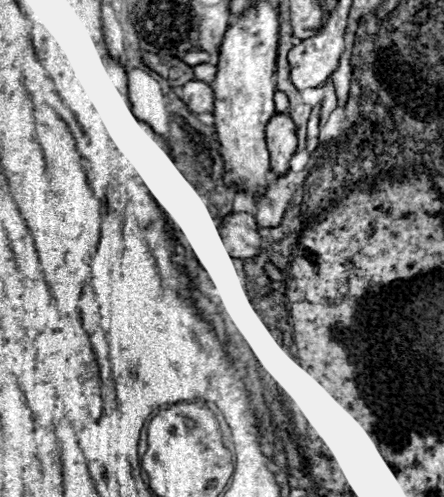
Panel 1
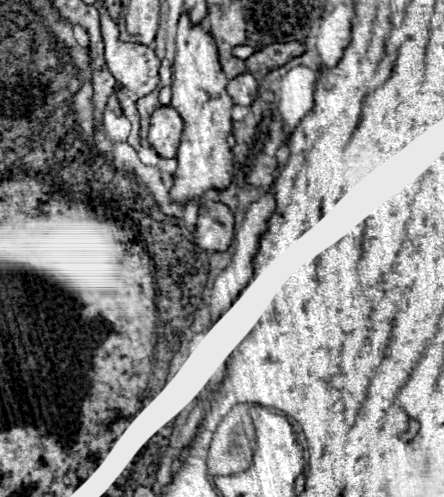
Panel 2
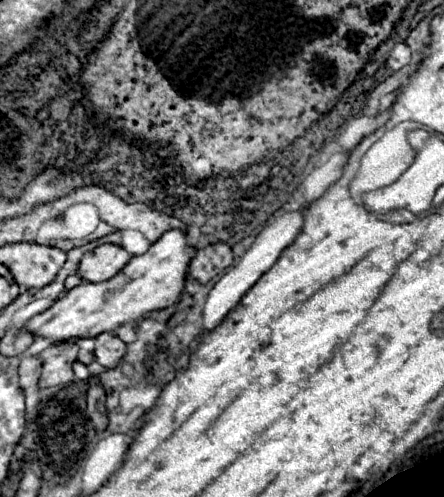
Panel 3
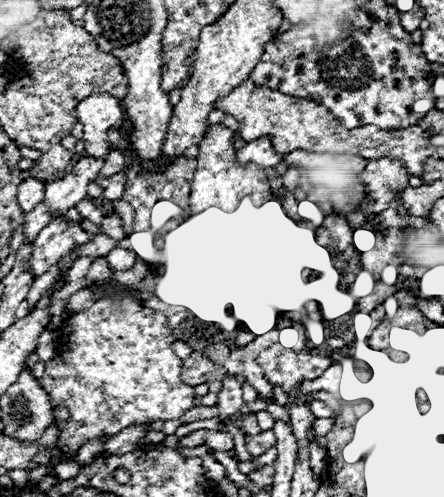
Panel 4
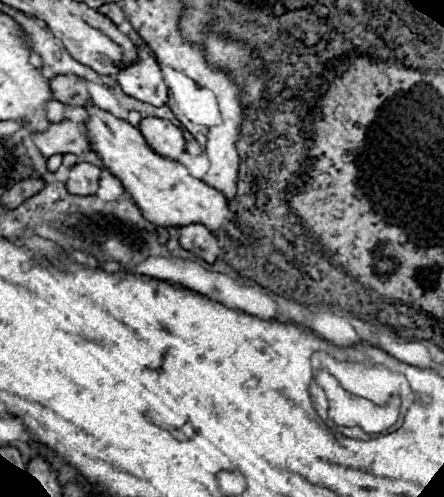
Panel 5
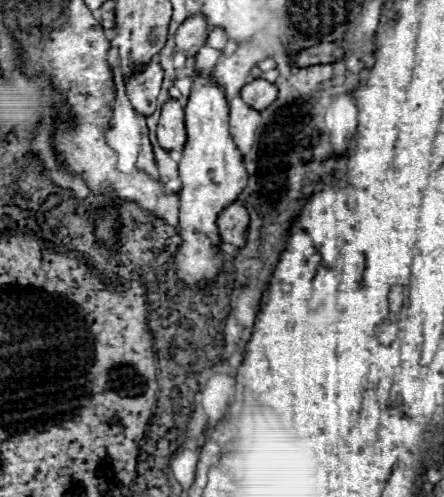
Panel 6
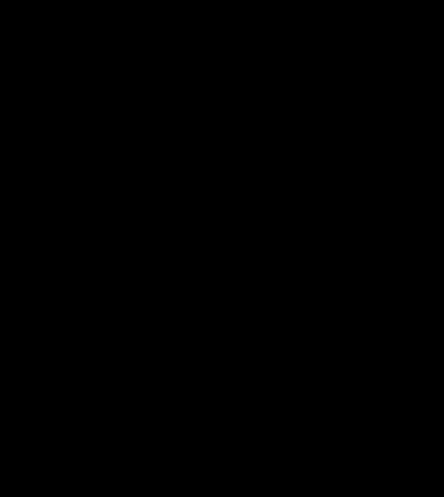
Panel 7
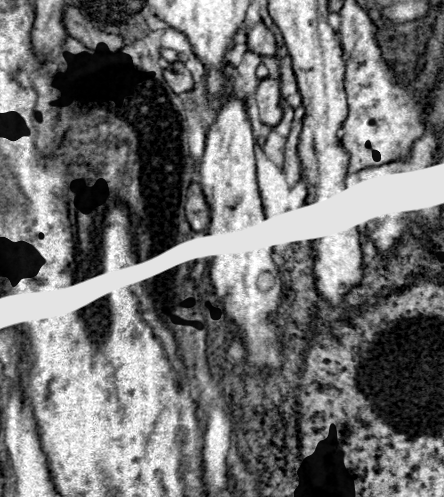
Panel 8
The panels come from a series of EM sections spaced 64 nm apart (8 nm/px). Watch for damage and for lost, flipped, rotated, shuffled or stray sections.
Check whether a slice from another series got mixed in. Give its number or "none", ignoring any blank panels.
4

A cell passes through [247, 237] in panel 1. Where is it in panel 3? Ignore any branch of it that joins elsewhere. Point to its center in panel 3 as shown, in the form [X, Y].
[210, 260]

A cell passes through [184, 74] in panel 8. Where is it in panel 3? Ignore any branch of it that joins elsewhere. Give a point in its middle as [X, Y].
[110, 348]

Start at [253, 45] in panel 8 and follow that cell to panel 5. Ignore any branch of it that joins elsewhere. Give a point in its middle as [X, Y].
[65, 89]

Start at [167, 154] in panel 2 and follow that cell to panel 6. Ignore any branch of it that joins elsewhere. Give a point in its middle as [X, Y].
[171, 136]

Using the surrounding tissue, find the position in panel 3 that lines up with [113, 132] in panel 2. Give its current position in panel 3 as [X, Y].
[83, 215]

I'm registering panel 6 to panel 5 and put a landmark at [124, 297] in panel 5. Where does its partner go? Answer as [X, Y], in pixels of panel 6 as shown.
[321, 205]

